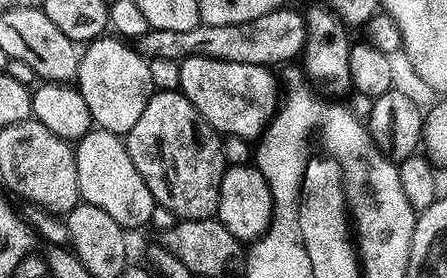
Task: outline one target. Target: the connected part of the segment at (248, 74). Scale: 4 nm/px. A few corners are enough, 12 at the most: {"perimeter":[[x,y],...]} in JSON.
{"perimeter":[[179,63],[215,133],[255,140],[281,102],[266,66]]}

